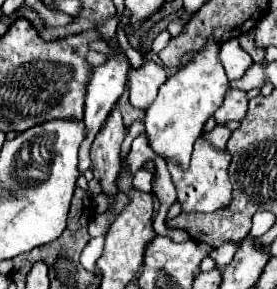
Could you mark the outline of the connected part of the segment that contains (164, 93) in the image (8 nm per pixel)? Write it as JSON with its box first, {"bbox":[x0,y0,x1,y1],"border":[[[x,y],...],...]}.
{"bbox":[145,39,229,167],"border":[[[207,39],[205,47],[197,51],[193,59],[173,77],[169,77],[165,85],[159,87],[157,99],[147,109],[145,127],[153,151],[157,151],[161,157],[175,157],[179,159],[181,167],[187,167],[195,139],[201,137],[205,121],[215,113],[227,89],[229,81],[219,61],[219,43],[215,39]]]}

